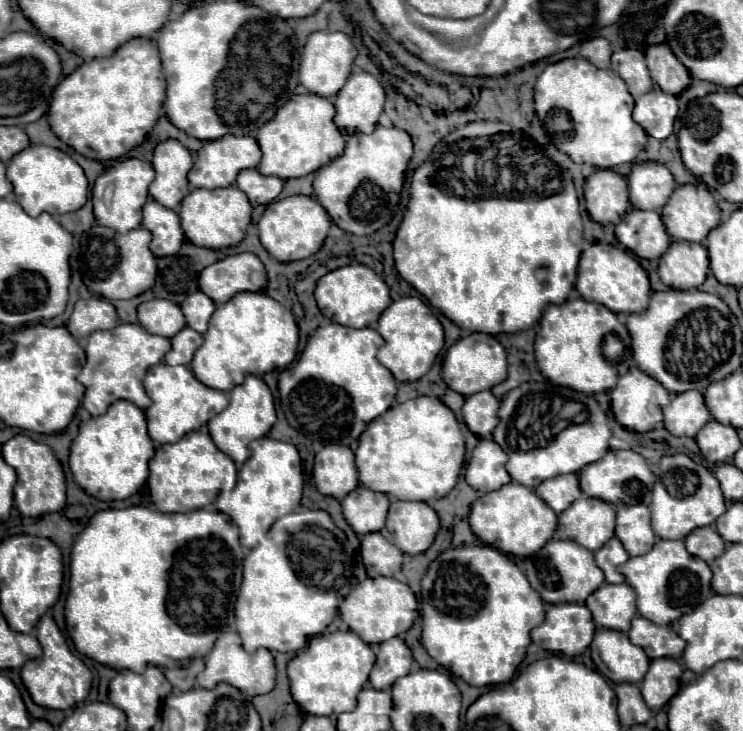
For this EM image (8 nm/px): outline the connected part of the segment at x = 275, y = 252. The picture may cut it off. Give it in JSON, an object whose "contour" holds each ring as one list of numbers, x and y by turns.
{"contour":[[293,195,269,203,257,223,261,245,277,261,297,261,315,255,321,249,329,227,331,223,329,223,329,215,325,215,325,209,313,197,305,197,305,195]]}

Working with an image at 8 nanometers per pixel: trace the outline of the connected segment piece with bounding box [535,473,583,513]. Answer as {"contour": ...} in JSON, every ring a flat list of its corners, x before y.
{"contour":[[559,475,557,479,549,479,545,483,541,483,535,493,545,499,545,503,549,507,553,507,555,513,565,511,565,507,569,507,575,499,579,499,583,495,579,483,577,483,577,475]]}

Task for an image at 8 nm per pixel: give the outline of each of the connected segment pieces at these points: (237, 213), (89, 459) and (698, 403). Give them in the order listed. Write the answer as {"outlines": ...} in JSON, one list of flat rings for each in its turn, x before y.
{"outlines":[[[235,185,225,189,211,189,211,191,193,189,181,201,179,217,181,217,181,229,189,243,207,249,223,249,237,245,243,239,245,229,251,223,251,203,249,199,245,199,243,191,237,191]],[[117,401,105,415,91,417,79,425,79,435,71,443,69,467,75,483,87,495,101,501,127,499,135,495,147,481,147,465,153,451,153,441,147,435,145,413,129,401]],[[685,391,685,395,675,395,663,413,665,429,677,437,695,437,697,431,711,419,699,391]]]}

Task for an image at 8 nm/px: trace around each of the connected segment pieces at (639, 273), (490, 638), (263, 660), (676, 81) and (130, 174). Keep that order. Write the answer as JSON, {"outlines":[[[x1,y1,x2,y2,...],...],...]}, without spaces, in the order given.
{"outlines":[[[593,243,581,253,575,289,579,291,583,299,601,303,609,307,613,313,645,311,649,303,649,295,651,295,649,277,645,269,633,257,629,257,623,249,617,249,607,243]],[[487,545,447,549,429,565,427,575,421,579,421,615,421,643,427,653,473,687,511,681,531,643,531,629,541,625,545,619,543,601,537,591,533,591,521,569,501,551]],[[235,631,223,633,213,651,205,657,205,671,197,675,197,685,203,689,213,689,217,683,229,683,237,687,245,697,255,697,255,695,265,695,275,687,275,661,269,649,257,649,255,653,247,653,241,647,241,637]],[[651,45,645,49,647,67,651,71,651,79,659,85,661,91,679,95,691,85,691,75,685,65,669,51,669,45]],[[127,159,109,167,103,175,97,177,93,187,93,211,99,225,111,227,117,233,127,233,141,225,141,207,147,201,147,189,153,181,153,167,147,161]]]}

